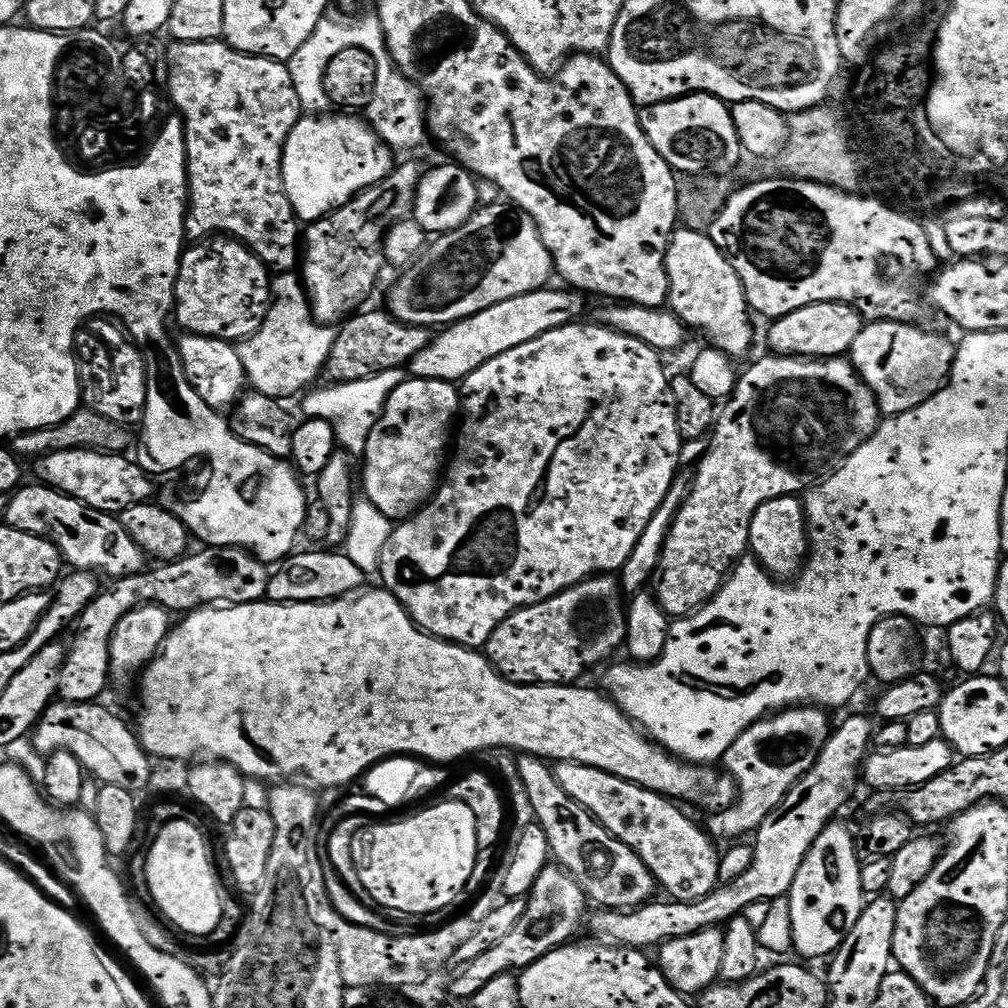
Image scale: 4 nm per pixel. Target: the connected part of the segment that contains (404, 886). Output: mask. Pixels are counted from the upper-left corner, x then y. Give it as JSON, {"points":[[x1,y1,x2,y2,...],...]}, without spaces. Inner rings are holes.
{"points":[[445,799,443,803,436,804,417,816,408,816,393,824,380,824,373,830,372,837,368,840,368,857,365,860,363,857,360,868,362,886,366,886,368,900,373,905,408,918,428,916,431,912,440,912,443,908,450,907,459,898,460,891,471,882,472,875,476,872,476,859,482,855,474,810,457,800]]}

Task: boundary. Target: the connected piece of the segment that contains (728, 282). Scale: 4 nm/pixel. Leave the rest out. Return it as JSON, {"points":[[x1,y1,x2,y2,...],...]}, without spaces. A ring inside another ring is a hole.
{"points":[[683,228,673,232,664,259,670,282,668,295,671,311,689,329,697,328,705,332,711,347,740,362,752,348,753,320,742,282,727,254,713,242,707,231,695,232,692,228]]}

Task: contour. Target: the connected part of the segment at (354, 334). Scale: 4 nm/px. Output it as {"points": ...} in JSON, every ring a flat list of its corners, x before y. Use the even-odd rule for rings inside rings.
{"points":[[387,310,368,311,353,315,343,325,344,330,342,328,337,333,326,365,326,376,329,376,329,381,338,384,358,382,362,378,377,376,386,370,404,368,411,365,412,359,422,350,426,350,430,343,429,329,419,328,416,324,403,324]]}

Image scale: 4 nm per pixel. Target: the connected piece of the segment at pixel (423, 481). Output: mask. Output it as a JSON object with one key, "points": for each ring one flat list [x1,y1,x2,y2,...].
{"points":[[405,378,389,394,384,413,362,453,363,495,382,514,399,522,419,512,432,499,446,468,444,451,449,451,461,412,461,393,455,383,447,380]]}

